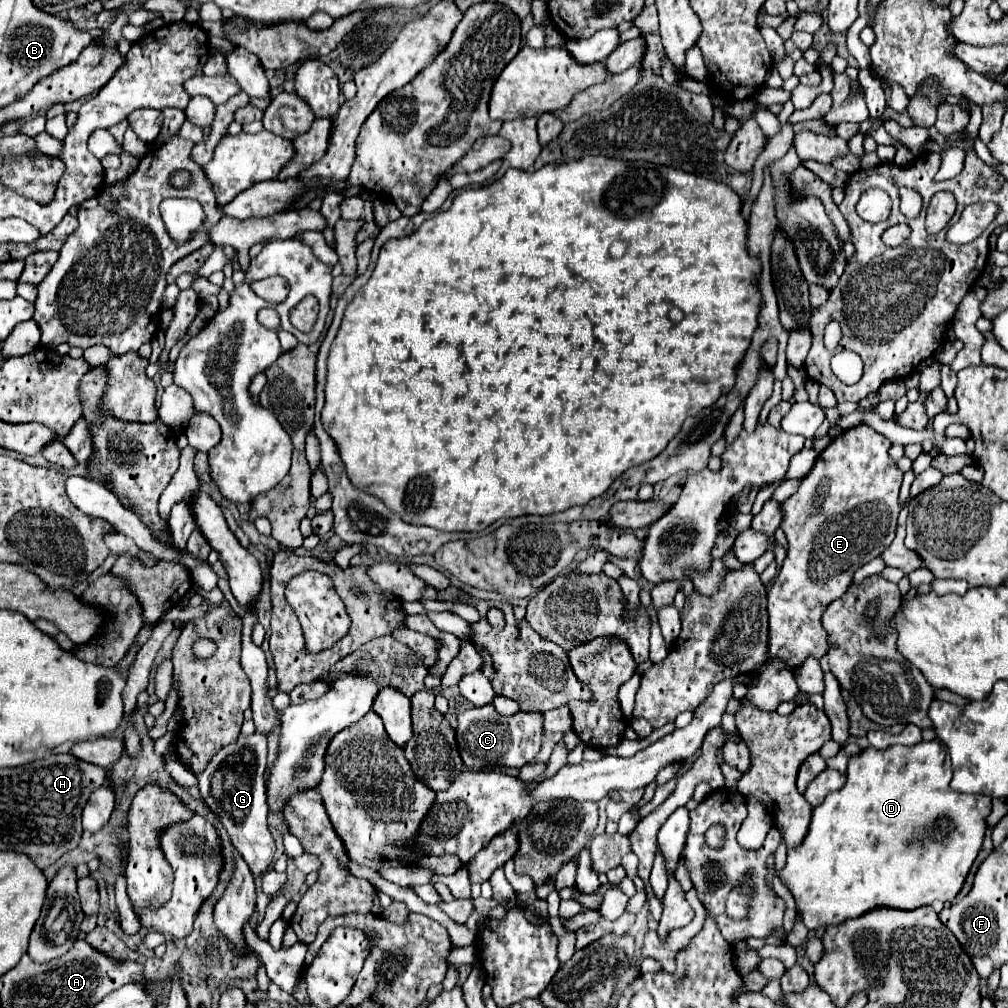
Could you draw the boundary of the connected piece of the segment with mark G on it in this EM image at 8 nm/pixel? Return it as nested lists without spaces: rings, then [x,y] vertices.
[[[250,735],[238,737],[234,743],[222,747],[206,765],[206,771],[196,775],[200,795],[210,805],[210,809],[222,819],[228,829],[236,849],[246,859],[254,879],[262,877],[262,873],[272,865],[274,859],[274,839],[266,825],[266,785],[264,785],[264,769],[266,769],[266,737]]]

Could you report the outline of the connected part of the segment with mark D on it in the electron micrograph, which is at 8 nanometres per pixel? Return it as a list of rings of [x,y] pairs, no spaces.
[[[932,739],[932,741],[920,741],[914,747],[890,747],[886,751],[878,751],[874,747],[864,749],[862,753],[854,755],[848,763],[848,771],[846,771],[846,785],[840,791],[830,793],[824,803],[820,807],[816,807],[812,811],[812,823],[808,829],[808,835],[804,837],[804,841],[794,847],[788,849],[788,859],[784,869],[780,871],[780,879],[782,883],[792,891],[794,899],[796,899],[796,907],[802,913],[802,921],[808,929],[818,929],[818,927],[826,927],[826,925],[838,925],[844,919],[850,917],[860,917],[862,913],[874,909],[874,907],[892,907],[892,909],[918,909],[924,905],[932,905],[932,901],[942,901],[942,903],[950,903],[962,889],[966,875],[974,863],[974,859],[978,857],[980,849],[982,849],[982,841],[988,829],[986,817],[992,811],[992,799],[986,795],[966,795],[966,793],[958,793],[950,787],[952,781],[952,765],[946,757],[946,745],[940,739]]]

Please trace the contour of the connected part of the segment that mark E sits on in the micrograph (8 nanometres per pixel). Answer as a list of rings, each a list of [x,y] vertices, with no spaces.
[[[858,425],[846,429],[842,435],[832,439],[832,443],[818,455],[812,471],[802,479],[800,489],[782,503],[784,521],[782,529],[788,539],[788,555],[780,573],[776,575],[768,591],[768,615],[770,615],[770,657],[780,657],[792,669],[800,667],[808,655],[820,659],[826,651],[826,631],[820,617],[826,605],[846,593],[852,583],[852,575],[882,555],[882,551],[892,543],[896,535],[896,521],[900,513],[900,485],[902,473],[894,461],[888,457],[892,443],[868,425]]]

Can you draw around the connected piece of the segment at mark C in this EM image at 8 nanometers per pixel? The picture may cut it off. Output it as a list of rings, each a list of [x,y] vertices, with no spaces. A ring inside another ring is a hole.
[[[492,705],[474,707],[458,717],[458,749],[462,753],[464,765],[472,769],[484,769],[484,767],[524,767],[530,763],[536,753],[540,751],[540,739],[542,739],[542,721],[544,715],[540,711],[536,713],[524,713],[518,711],[512,717],[504,717],[496,713]]]

